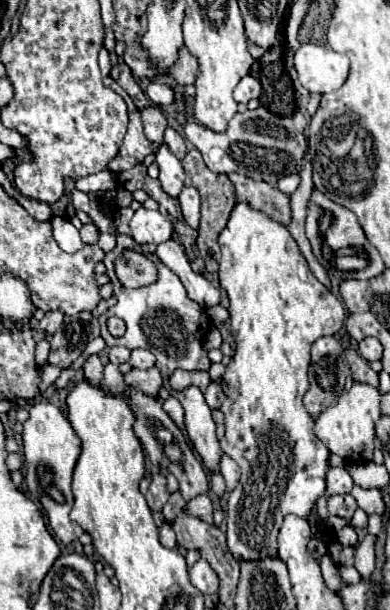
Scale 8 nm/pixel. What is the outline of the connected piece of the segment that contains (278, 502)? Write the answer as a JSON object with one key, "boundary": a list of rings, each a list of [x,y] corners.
{"boundary":[[[236,203],[218,243],[222,249],[218,275],[222,289],[230,297],[230,329],[236,341],[236,353],[222,377],[226,399],[220,411],[224,413],[225,435],[220,446],[242,469],[242,477],[228,497],[226,543],[238,561],[276,559],[278,533],[284,517],[294,513],[306,519],[316,507],[316,501],[326,493],[326,473],[332,467],[330,451],[314,435],[314,419],[304,409],[302,397],[308,391],[310,347],[316,339],[338,333],[344,325],[346,309],[338,297],[316,281],[288,229],[246,203]]]}

